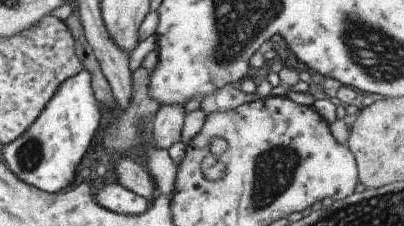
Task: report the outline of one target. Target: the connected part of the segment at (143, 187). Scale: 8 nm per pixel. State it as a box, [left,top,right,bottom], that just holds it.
[114,158,155,200]

